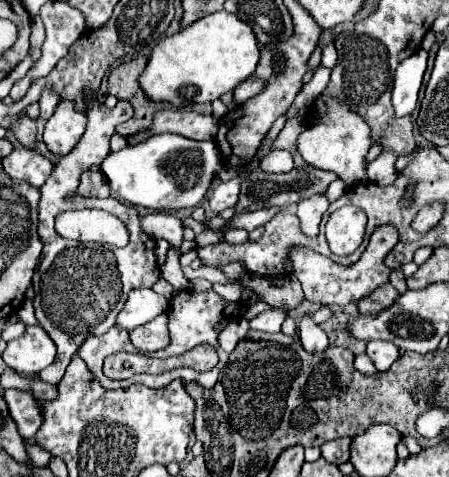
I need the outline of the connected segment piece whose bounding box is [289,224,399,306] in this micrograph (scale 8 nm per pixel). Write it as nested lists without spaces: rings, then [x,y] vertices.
[[[385,224],[375,228],[375,232],[369,238],[369,244],[361,256],[359,262],[355,262],[353,266],[341,266],[335,264],[333,260],[329,260],[327,256],[321,256],[305,246],[295,246],[289,250],[289,256],[293,260],[293,268],[297,270],[297,280],[303,286],[305,292],[305,300],[313,302],[315,306],[323,306],[323,304],[337,304],[337,306],[345,306],[345,304],[357,304],[363,296],[367,296],[367,292],[375,290],[379,284],[389,282],[389,272],[391,268],[387,268],[383,264],[383,258],[387,256],[387,252],[397,244],[399,240],[399,232],[395,230],[395,226]]]

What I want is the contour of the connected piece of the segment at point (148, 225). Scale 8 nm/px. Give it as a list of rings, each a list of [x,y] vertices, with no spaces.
[[[153,212],[141,218],[141,228],[153,238],[165,238],[169,244],[181,246],[183,240],[183,222],[165,213]]]

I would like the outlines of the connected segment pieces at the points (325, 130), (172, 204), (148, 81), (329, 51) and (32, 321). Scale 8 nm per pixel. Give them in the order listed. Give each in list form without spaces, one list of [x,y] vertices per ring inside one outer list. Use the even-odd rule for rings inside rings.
[[[335,98],[327,100],[325,114],[311,124],[307,130],[299,134],[297,150],[303,160],[315,168],[325,168],[335,172],[347,186],[355,186],[359,182],[367,182],[367,152],[371,148],[371,128],[369,124],[353,112],[347,104],[337,102]]]
[[[157,134],[139,144],[129,144],[119,152],[109,152],[101,162],[101,172],[105,174],[111,190],[117,192],[121,200],[153,210],[199,206],[211,180],[221,168],[223,162],[219,160],[215,142],[197,142],[177,134]]]
[[[221,10],[217,14],[209,14],[193,22],[191,26],[179,30],[177,34],[163,38],[153,48],[147,66],[139,76],[139,86],[151,102],[169,102],[173,108],[187,108],[193,106],[195,102],[213,102],[221,94],[233,92],[237,84],[241,84],[247,76],[255,72],[257,60],[259,60],[259,48],[255,34],[251,32],[251,26],[241,22],[235,14]]]
[[[331,42],[331,44],[327,44],[327,46],[323,48],[321,66],[325,66],[325,68],[333,68],[333,66],[335,66],[335,62],[337,62],[337,52],[335,52],[335,46],[333,46],[333,42]]]
[[[25,298],[19,310],[16,312],[20,321],[26,326],[33,326],[38,323],[32,301],[28,298]]]

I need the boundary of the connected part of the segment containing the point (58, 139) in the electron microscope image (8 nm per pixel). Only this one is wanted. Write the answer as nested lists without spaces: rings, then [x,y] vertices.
[[[61,100],[45,124],[43,142],[53,154],[67,154],[85,132],[87,116],[75,108],[75,102]]]

